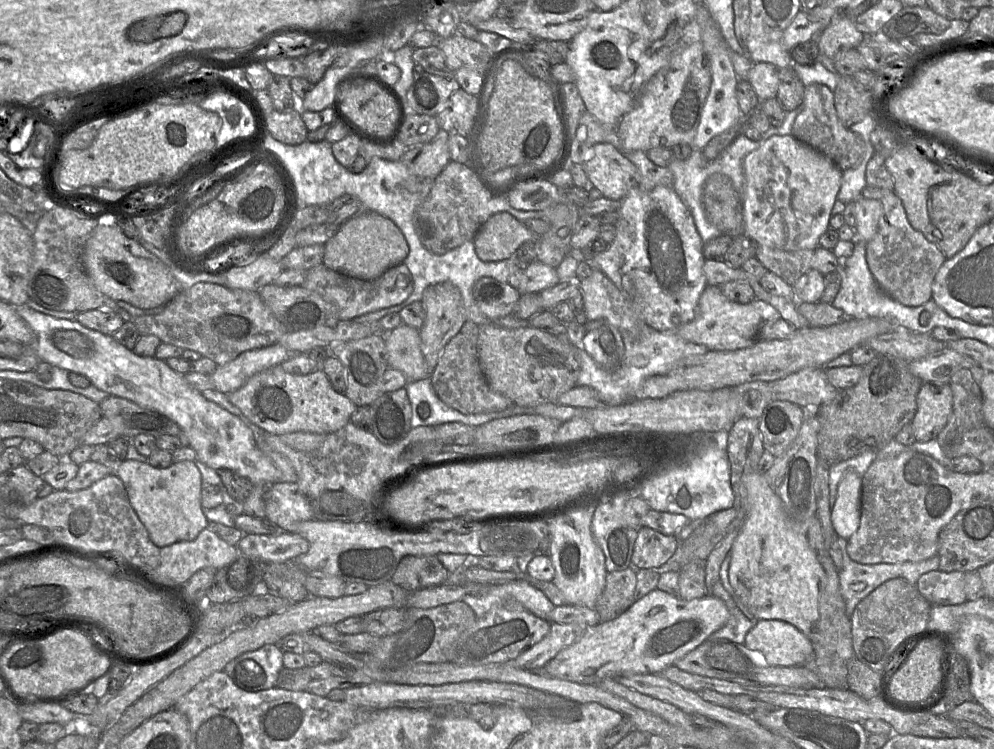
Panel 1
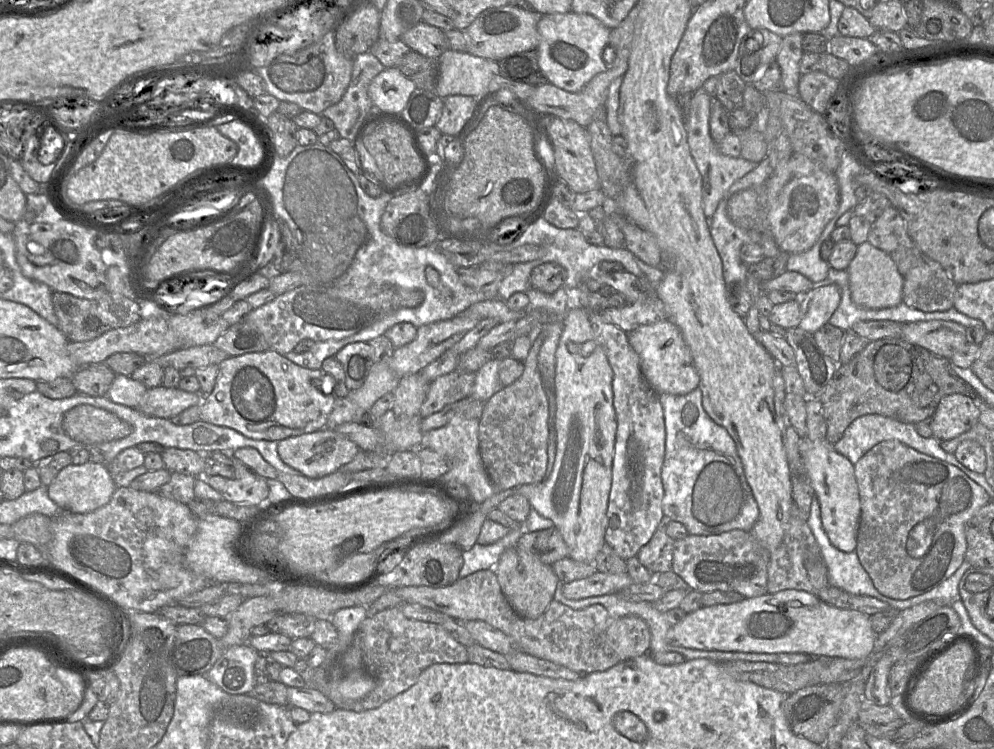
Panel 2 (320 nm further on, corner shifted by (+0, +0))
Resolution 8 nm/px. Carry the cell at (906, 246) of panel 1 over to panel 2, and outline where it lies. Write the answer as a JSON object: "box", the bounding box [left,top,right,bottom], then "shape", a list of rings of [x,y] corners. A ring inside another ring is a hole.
{"box":[902,256,958,312],"shape":[[[923,256],[923,261],[903,276],[902,302],[922,312],[946,311],[953,307],[958,285],[935,260]]]}

